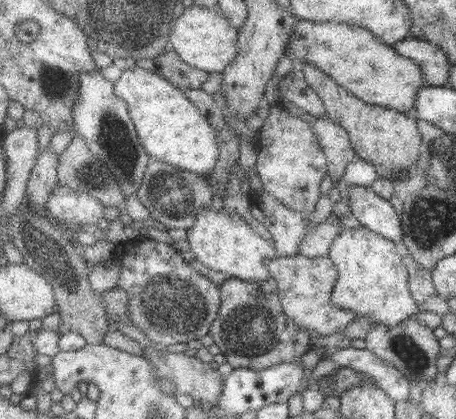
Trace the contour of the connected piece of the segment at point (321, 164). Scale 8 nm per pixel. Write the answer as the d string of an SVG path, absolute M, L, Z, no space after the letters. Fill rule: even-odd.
M273 109L261 131L262 149L258 156L257 170L264 189L284 203L288 209L313 219L316 205L322 197L322 181L330 175L329 157L313 122L305 121L283 109Z

